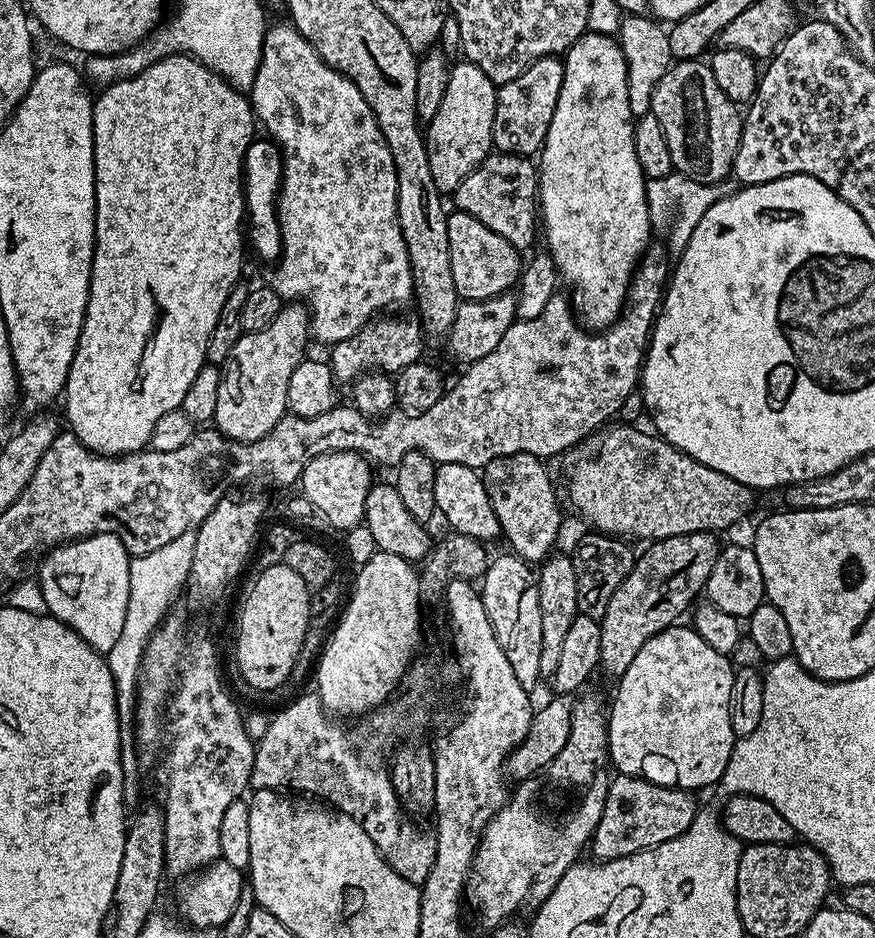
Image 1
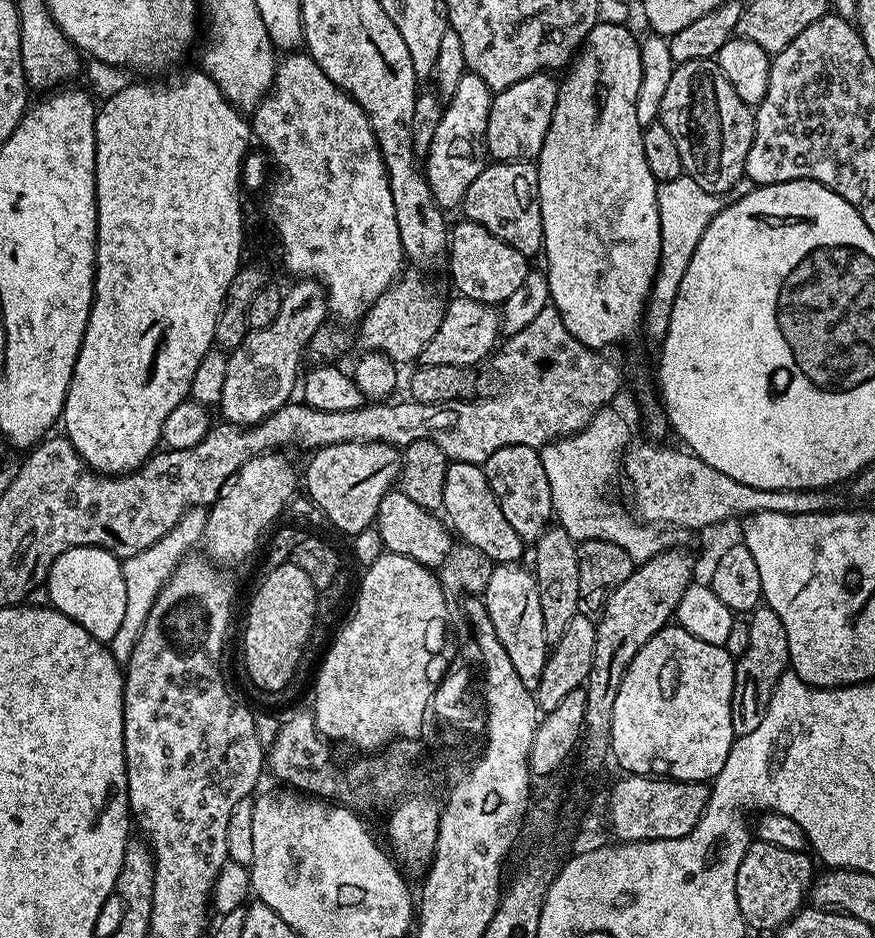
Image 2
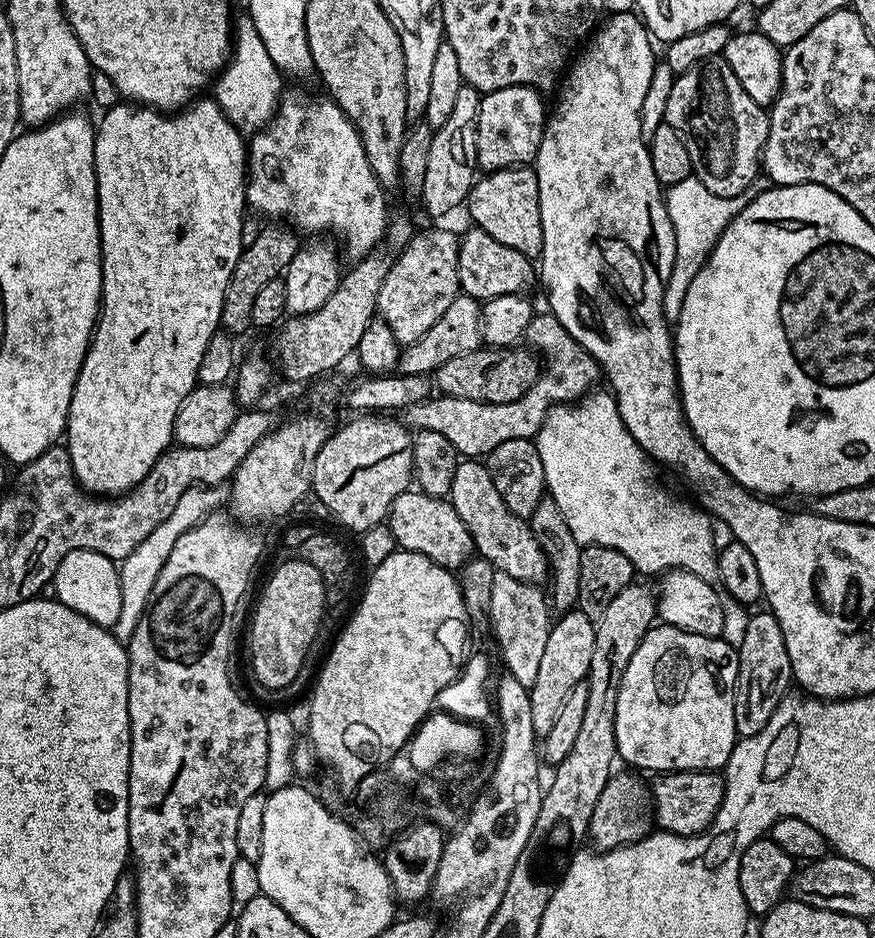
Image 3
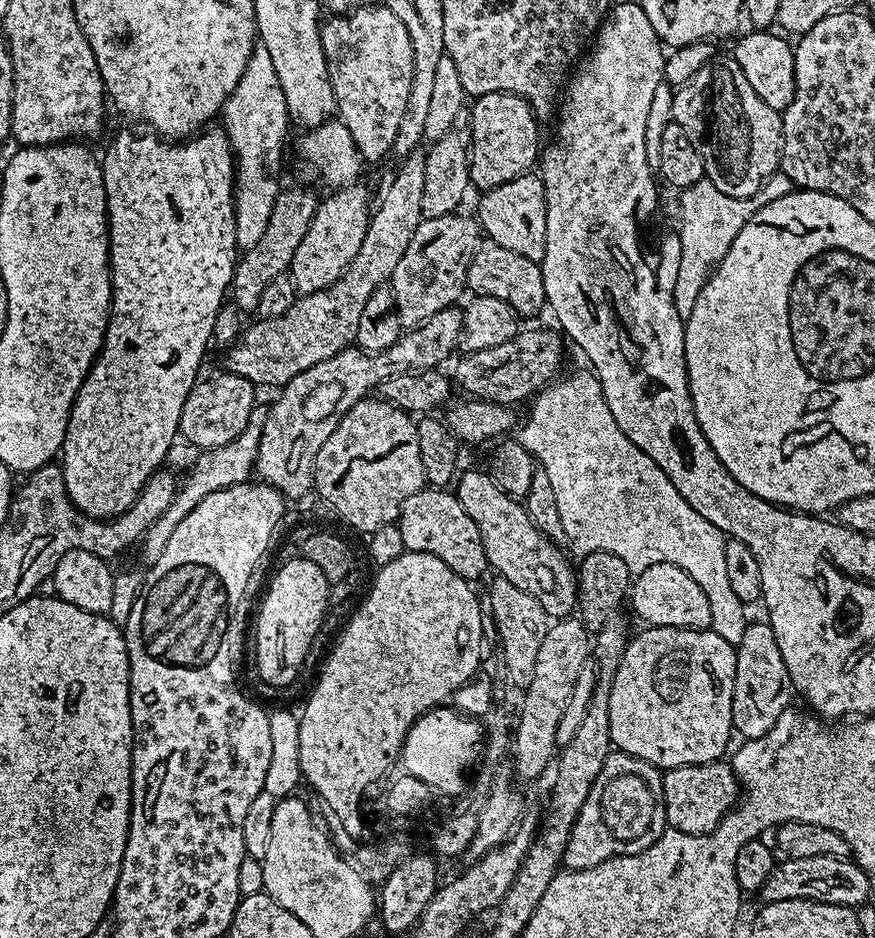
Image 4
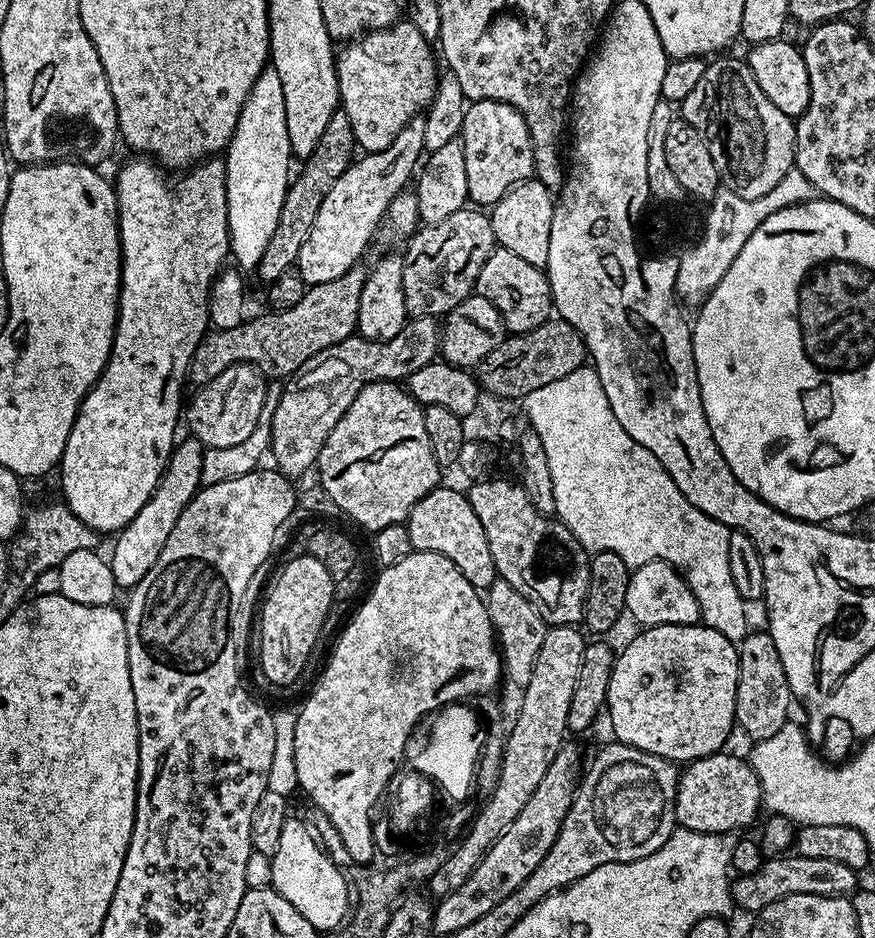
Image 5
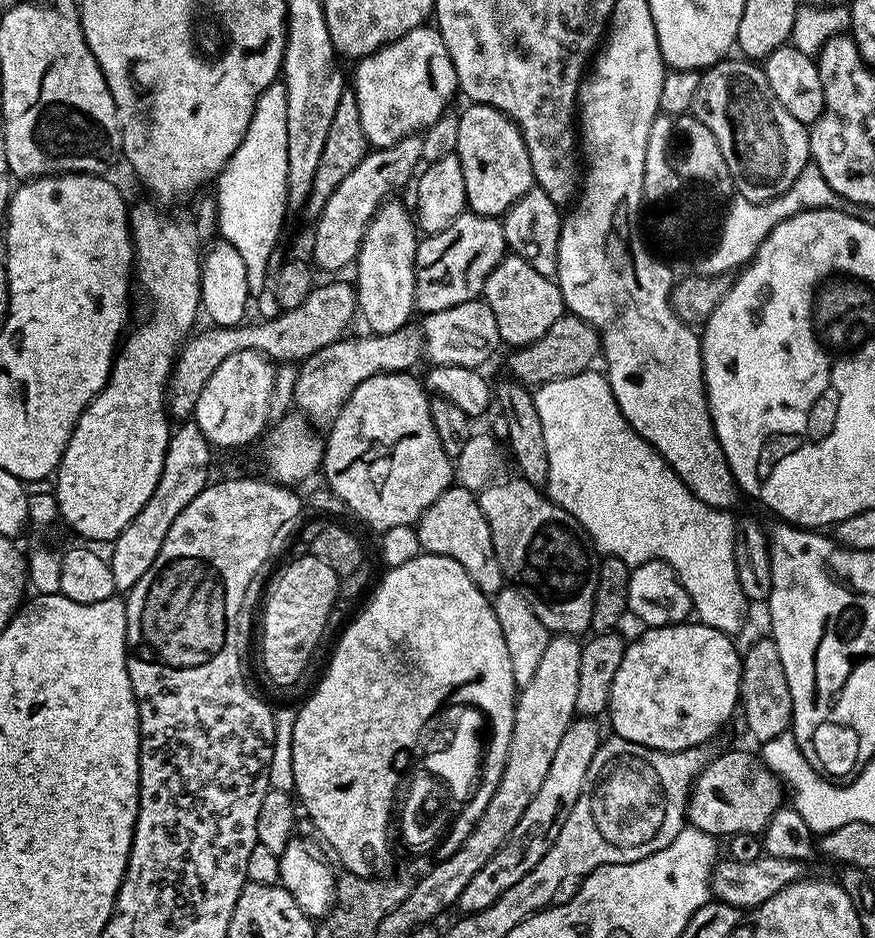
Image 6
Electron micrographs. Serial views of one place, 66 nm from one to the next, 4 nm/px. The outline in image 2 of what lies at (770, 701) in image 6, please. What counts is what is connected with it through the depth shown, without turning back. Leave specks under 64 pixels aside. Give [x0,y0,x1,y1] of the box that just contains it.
[732,606,789,736]

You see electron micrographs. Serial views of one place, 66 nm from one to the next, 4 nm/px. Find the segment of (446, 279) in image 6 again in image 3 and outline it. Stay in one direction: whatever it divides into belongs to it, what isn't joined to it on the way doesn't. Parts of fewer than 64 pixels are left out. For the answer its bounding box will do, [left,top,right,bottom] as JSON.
[376,228,461,346]

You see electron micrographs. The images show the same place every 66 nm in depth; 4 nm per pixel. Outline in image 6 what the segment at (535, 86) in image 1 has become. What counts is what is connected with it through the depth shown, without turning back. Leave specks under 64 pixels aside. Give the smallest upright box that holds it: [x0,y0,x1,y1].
[455,103,536,217]

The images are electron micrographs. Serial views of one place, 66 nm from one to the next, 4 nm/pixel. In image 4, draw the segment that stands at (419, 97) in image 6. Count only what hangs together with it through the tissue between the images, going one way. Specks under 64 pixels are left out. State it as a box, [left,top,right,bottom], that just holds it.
[320,6,414,164]

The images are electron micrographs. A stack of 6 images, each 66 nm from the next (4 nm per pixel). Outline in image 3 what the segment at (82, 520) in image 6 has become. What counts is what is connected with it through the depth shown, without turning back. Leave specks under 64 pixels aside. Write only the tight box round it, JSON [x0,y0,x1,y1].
[66,99,246,498]

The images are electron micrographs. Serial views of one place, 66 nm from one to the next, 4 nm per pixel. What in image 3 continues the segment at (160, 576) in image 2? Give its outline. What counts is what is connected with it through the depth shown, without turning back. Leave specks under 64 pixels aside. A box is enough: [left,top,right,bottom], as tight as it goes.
[114,486,226,642]

